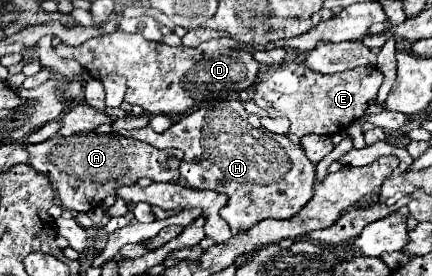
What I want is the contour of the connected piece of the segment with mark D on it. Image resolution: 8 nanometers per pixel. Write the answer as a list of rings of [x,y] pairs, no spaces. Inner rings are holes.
[[[116,30],[106,36],[90,38],[80,46],[58,44],[56,54],[78,60],[92,78],[104,80],[110,74],[126,78],[126,102],[142,106],[148,114],[178,116],[202,104],[224,100],[228,94],[246,90],[256,82],[260,72],[258,62],[252,54],[236,52],[232,46],[236,46],[232,38],[218,38],[202,42],[196,48],[174,48],[162,42],[150,42],[142,34]]]

